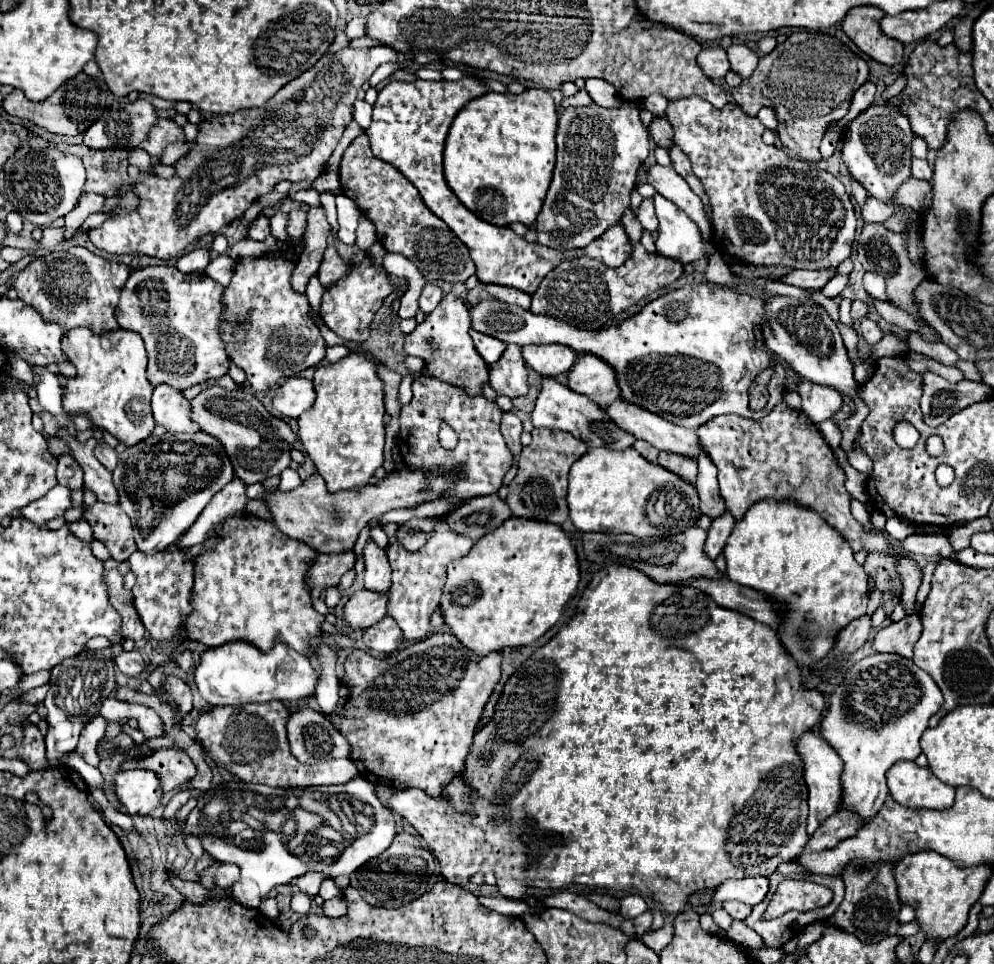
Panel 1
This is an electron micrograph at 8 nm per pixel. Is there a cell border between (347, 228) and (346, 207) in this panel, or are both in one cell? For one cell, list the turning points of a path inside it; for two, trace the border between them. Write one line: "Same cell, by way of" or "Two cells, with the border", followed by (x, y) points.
Same cell, by way of (347, 218)

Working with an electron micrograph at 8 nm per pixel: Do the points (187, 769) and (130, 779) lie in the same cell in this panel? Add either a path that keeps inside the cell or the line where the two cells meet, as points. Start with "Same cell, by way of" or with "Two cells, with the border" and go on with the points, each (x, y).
Two cells, with the border (121, 771), (135, 770), (135, 768), (155, 771), (162, 780), (165, 792)

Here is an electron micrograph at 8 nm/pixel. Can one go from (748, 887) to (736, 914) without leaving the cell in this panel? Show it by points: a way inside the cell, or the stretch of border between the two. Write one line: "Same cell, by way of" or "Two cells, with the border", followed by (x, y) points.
Two cells, with the border (723, 903), (726, 901), (739, 901), (743, 902), (743, 904), (748, 904), (752, 907)

